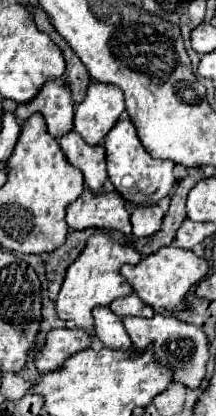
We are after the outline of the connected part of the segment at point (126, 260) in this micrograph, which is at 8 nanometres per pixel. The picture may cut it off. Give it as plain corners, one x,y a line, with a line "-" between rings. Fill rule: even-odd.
101,232
93,234
83,250
83,254
69,266
63,288
55,300
55,310
61,320
73,320
77,328
85,330
87,334
93,334
93,316
91,310
95,306
109,306
115,298
129,296
133,290
127,284
127,280
119,274
119,268
123,264
135,266
143,256
135,254
135,250
127,244
127,238
123,234
113,232

